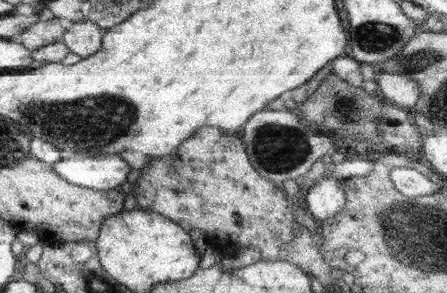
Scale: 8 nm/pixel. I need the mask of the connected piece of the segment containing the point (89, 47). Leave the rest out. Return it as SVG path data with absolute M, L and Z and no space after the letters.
M85 19L72 22L71 30L65 34L63 42L70 48L70 52L87 58L102 47L105 32L99 28L96 22Z

